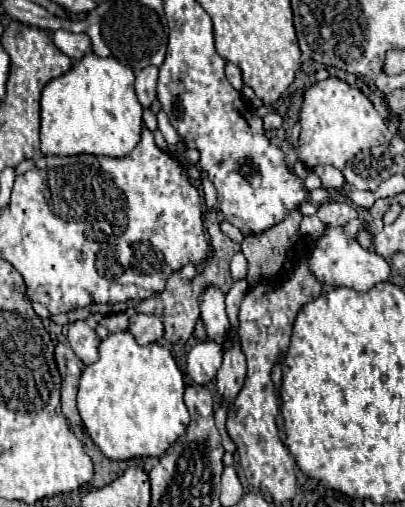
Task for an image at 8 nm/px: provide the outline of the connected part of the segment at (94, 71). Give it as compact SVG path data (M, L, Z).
M85 53L65 75L51 79L41 93L43 155L107 155L125 157L141 137L143 107L135 97L135 75L113 57Z

